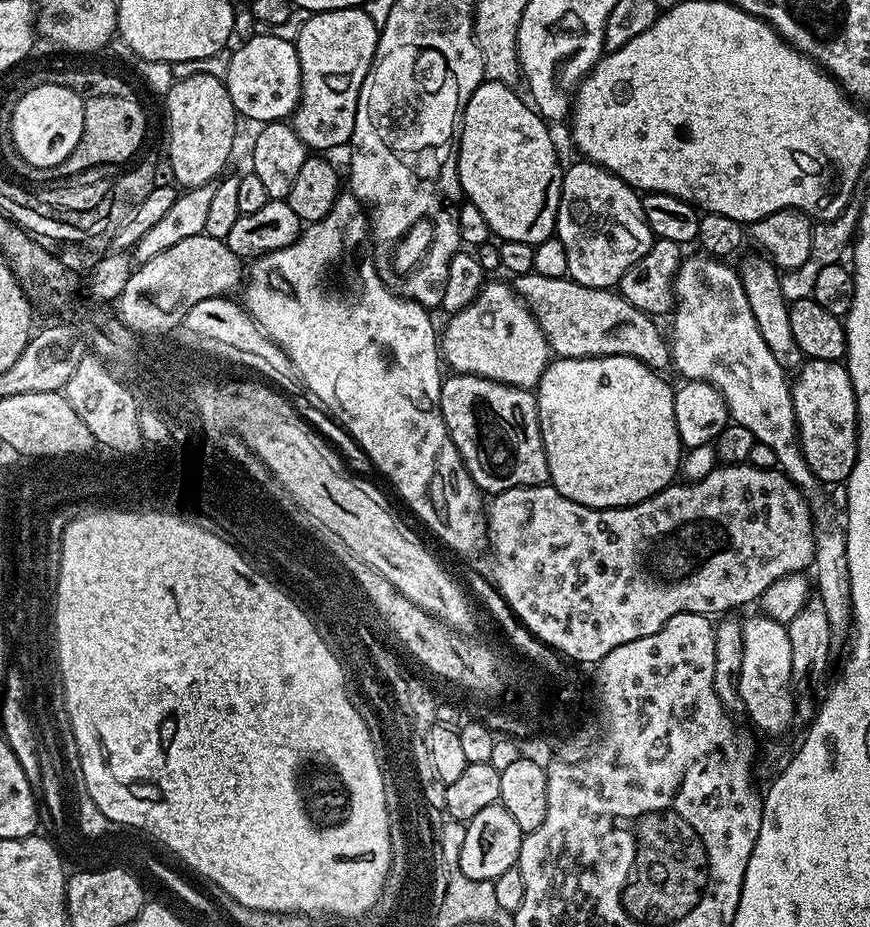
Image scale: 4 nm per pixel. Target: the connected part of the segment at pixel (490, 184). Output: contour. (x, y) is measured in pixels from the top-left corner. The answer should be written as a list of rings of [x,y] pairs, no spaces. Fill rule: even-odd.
[[[484,80],[469,91],[463,101],[462,115],[458,121],[456,165],[463,199],[478,206],[482,218],[486,218],[490,226],[492,236],[500,236],[501,241],[526,242],[535,246],[546,242],[555,233],[564,168],[560,164],[559,154],[556,153],[556,144],[548,133],[549,125],[516,90],[499,80]]]

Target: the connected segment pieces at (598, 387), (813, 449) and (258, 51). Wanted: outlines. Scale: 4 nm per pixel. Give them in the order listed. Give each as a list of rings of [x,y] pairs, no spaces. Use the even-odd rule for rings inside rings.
[[[587,356],[586,358],[556,358],[549,363],[548,369],[542,374],[540,383],[536,385],[536,405],[538,406],[538,418],[540,419],[540,433],[546,450],[546,462],[548,463],[548,479],[553,488],[558,490],[570,502],[578,502],[582,506],[591,508],[629,508],[635,504],[646,502],[654,494],[658,494],[663,488],[677,479],[680,471],[682,457],[682,445],[678,426],[674,422],[674,395],[673,385],[668,385],[663,380],[661,373],[655,368],[648,368],[638,358],[633,356]]]
[[[805,359],[795,376],[790,384],[792,405],[806,466],[810,466],[817,481],[847,481],[854,459],[854,386],[847,367],[838,360]]]
[[[252,36],[228,60],[228,73],[222,79],[228,87],[237,113],[248,120],[260,120],[261,125],[284,122],[300,105],[302,70],[298,50],[284,36]]]

